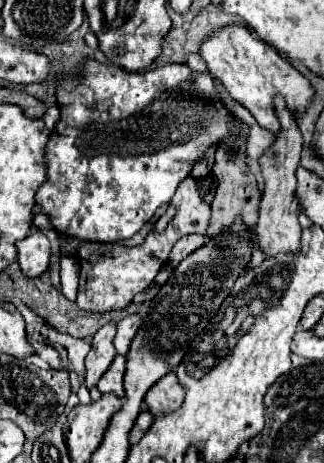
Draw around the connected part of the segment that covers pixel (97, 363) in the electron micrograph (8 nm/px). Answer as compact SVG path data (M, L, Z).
M105 324L103 328L97 330L97 334L93 336L91 342L91 352L87 354L85 366L87 366L87 374L85 374L85 384L87 388L95 386L97 380L105 374L105 370L109 368L109 364L115 358L115 348L113 348L113 338L115 338L115 324Z

